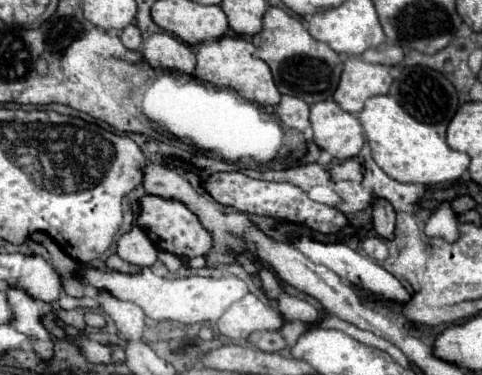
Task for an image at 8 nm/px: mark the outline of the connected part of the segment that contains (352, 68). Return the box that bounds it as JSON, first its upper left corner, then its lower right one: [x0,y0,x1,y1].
[334,57,392,113]

